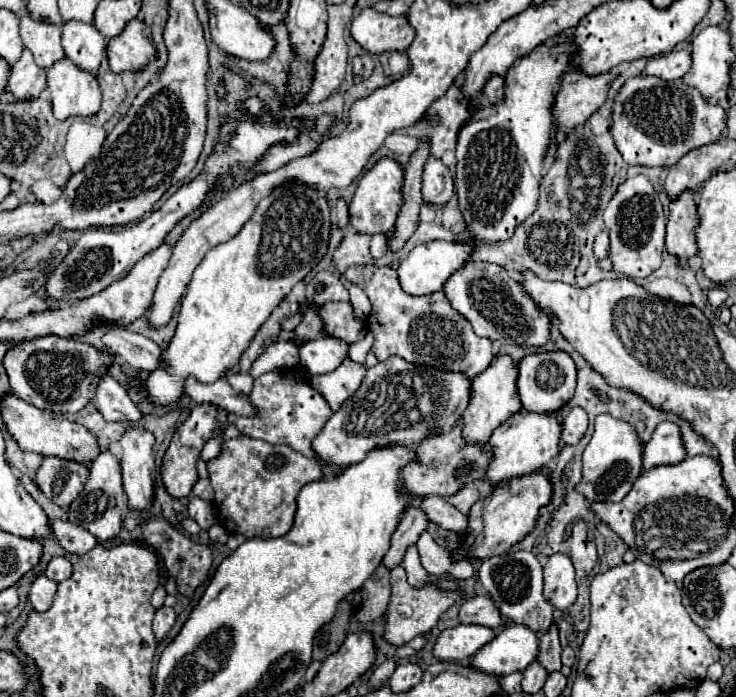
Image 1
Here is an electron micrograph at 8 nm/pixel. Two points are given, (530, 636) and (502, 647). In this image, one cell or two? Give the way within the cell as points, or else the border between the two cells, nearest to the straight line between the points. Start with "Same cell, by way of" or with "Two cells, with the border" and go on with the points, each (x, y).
Same cell, by way of (512, 647)

